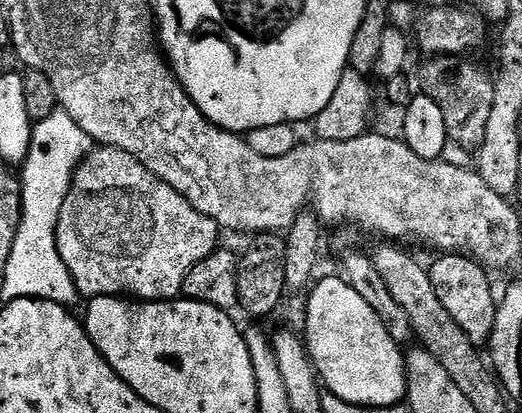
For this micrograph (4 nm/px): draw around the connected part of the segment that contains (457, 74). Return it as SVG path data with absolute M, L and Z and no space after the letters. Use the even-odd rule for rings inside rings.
M436 55L428 58L423 67L422 94L441 105L448 140L475 153L481 141L485 141L485 128L493 109L495 81L490 74L487 76L485 68L478 67L471 59L474 58L461 55Z

